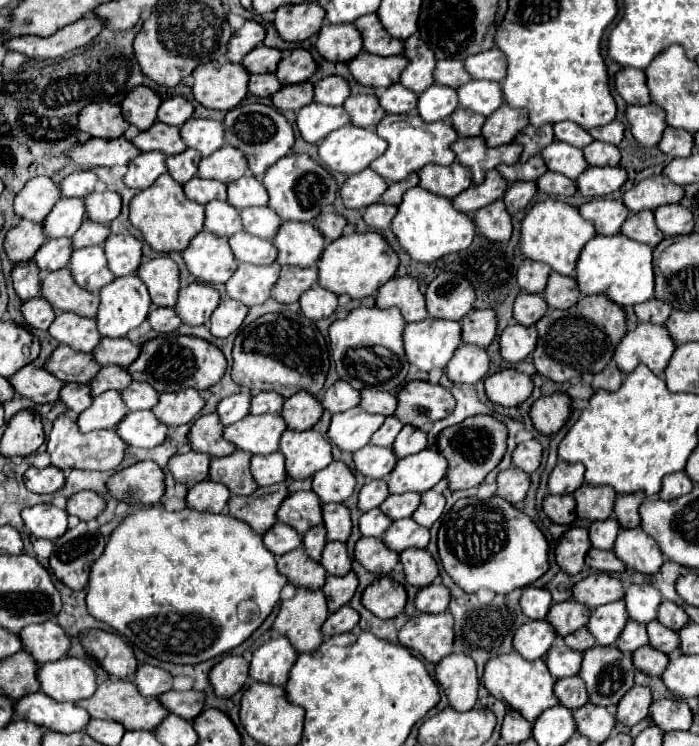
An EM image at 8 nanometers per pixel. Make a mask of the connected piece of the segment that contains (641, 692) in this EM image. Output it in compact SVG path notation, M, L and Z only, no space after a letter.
M632 687L628 691L628 695L624 695L624 699L618 703L618 713L616 719L622 725L636 725L638 721L648 717L648 707L652 703L652 693L650 687Z

